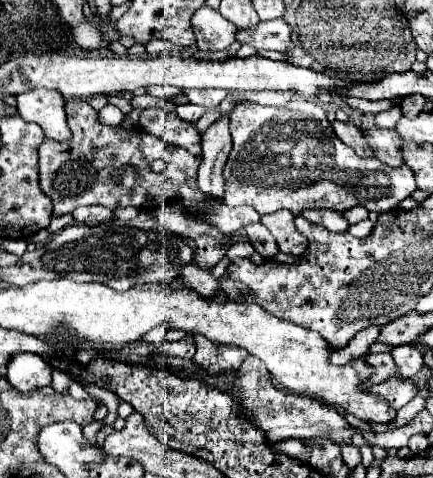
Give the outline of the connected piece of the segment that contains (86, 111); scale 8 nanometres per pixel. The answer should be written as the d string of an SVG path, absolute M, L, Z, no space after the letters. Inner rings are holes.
M71 100L65 104L67 112L67 126L71 128L73 138L67 142L55 142L55 140L45 140L45 144L39 146L39 178L41 178L41 188L43 192L53 200L53 216L69 214L79 206L89 206L89 204L99 204L107 208L117 208L117 206L135 206L141 208L145 202L145 210L157 210L165 202L179 198L177 186L187 182L195 186L195 176L197 176L197 158L183 148L169 146L163 140L157 140L151 134L145 134L141 128L125 130L125 128L115 128L115 126L101 126L97 122L97 112L85 102L85 100ZM155 160L165 162L163 172L153 172L151 164Z

